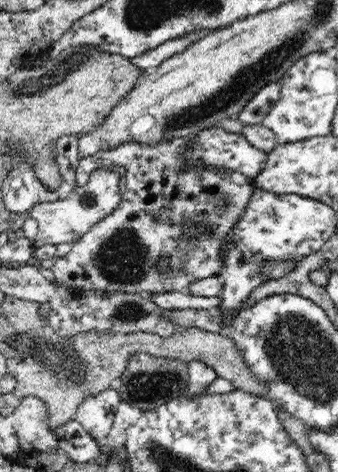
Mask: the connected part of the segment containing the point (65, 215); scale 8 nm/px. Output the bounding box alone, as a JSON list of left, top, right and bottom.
[29,168,120,249]

